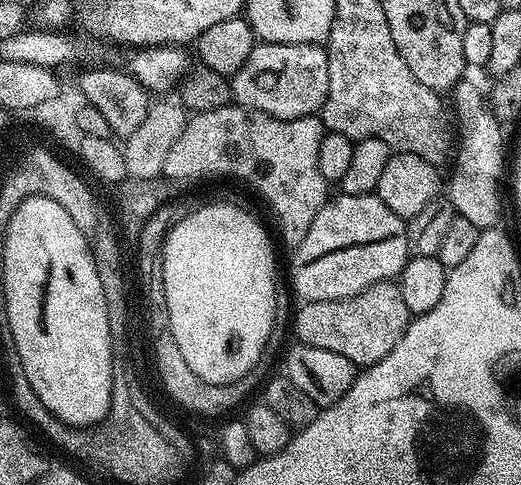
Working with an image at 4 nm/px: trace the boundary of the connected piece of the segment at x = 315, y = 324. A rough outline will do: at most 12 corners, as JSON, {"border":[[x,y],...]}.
{"border":[[393,280],[294,317],[303,345],[359,367],[384,359],[412,320]]}

